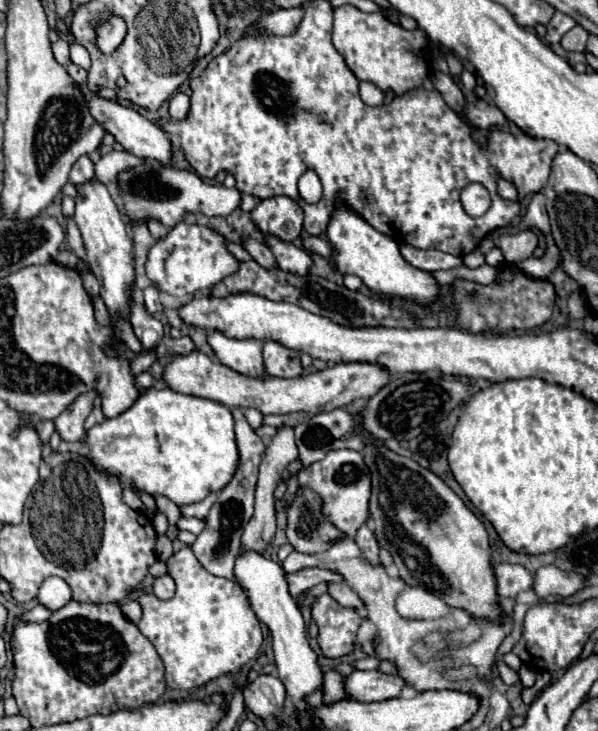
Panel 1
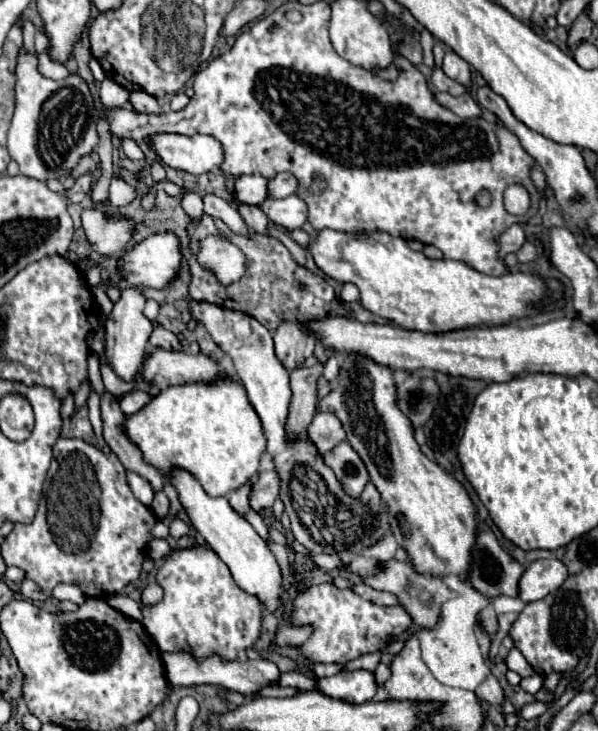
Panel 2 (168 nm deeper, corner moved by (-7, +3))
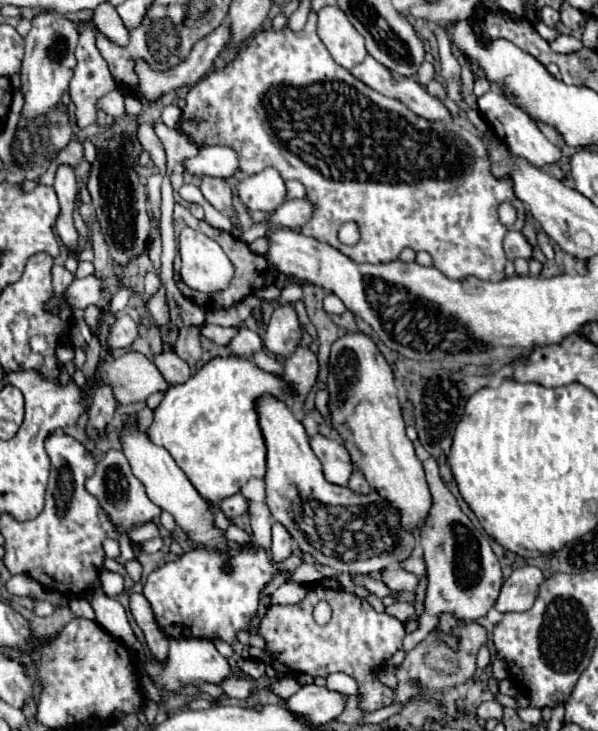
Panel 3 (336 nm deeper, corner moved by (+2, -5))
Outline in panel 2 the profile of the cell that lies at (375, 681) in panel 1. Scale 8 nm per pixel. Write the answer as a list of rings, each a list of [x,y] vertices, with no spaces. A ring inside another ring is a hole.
[[[339,671],[333,677],[317,679],[319,693],[347,703],[367,703],[377,693],[377,683],[369,671]]]

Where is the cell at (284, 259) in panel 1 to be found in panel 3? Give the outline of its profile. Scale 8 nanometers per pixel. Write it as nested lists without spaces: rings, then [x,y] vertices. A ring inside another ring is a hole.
[[[202,177],[200,191],[208,199],[210,205],[214,205],[222,215],[234,219],[236,209],[232,203],[232,189],[224,179],[214,179],[214,177]]]

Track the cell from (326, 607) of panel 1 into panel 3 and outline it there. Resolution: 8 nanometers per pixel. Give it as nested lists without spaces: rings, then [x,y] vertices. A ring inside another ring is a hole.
[[[312,585],[306,599],[298,605],[270,605],[262,623],[260,635],[266,639],[266,653],[288,665],[294,673],[308,673],[312,677],[344,671],[358,679],[358,693],[362,693],[360,707],[364,711],[376,711],[392,703],[394,691],[378,683],[374,665],[382,665],[400,647],[406,635],[404,623],[392,615],[376,613],[364,599],[346,593]],[[324,599],[332,607],[332,619],[326,625],[318,625],[312,617],[314,605]]]

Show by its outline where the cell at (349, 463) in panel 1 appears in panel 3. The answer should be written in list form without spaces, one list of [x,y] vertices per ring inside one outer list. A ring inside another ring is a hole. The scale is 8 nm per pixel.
[[[316,435],[310,439],[310,445],[316,453],[316,457],[320,459],[322,467],[324,467],[324,477],[326,481],[334,483],[334,485],[348,485],[348,479],[354,471],[352,461],[348,451],[344,449],[344,445],[338,439],[328,439],[324,435]]]

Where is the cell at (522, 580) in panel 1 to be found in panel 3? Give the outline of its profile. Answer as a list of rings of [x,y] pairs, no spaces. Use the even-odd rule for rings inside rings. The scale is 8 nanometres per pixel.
[[[430,457],[423,463],[426,471],[426,481],[434,499],[434,505],[430,509],[428,521],[420,529],[420,543],[424,547],[424,559],[428,565],[428,591],[426,591],[426,611],[418,619],[420,627],[406,635],[402,641],[402,651],[410,651],[420,641],[426,639],[426,635],[436,627],[438,615],[444,611],[454,613],[458,619],[476,621],[486,615],[490,607],[494,607],[498,593],[502,589],[502,569],[500,563],[484,537],[482,531],[478,531],[472,521],[460,511],[456,497],[448,491],[448,487],[442,483],[438,475],[438,465]]]

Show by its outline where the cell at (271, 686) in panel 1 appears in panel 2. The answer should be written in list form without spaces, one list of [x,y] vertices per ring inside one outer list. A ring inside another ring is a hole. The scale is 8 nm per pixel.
[[[175,651],[175,653],[163,653],[163,665],[165,665],[165,677],[171,685],[181,685],[181,687],[191,687],[191,685],[223,685],[229,691],[239,691],[243,695],[253,695],[265,685],[271,685],[271,681],[279,679],[279,669],[273,661],[269,659],[255,659],[255,661],[227,661],[221,655],[211,655],[205,657],[203,661],[195,659],[189,651]]]

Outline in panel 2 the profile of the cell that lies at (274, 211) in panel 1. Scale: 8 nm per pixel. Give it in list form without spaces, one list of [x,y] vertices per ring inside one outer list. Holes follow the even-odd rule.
[[[291,195],[285,199],[267,197],[267,201],[263,201],[261,209],[275,225],[281,225],[289,231],[303,227],[303,223],[307,221],[307,205],[297,195]]]

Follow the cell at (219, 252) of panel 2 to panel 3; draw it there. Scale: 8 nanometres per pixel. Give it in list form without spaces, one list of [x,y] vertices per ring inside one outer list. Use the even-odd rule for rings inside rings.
[[[186,227],[180,233],[178,249],[182,257],[182,279],[188,287],[202,293],[216,293],[218,289],[224,289],[224,285],[230,285],[230,277],[234,277],[234,265],[230,265],[230,259],[226,257],[226,253],[222,253],[222,247],[216,241],[200,231]]]

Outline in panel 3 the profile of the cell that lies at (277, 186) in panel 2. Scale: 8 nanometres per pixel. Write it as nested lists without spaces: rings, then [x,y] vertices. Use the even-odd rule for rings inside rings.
[[[286,181],[286,199],[302,199],[306,195],[306,189],[300,181]]]

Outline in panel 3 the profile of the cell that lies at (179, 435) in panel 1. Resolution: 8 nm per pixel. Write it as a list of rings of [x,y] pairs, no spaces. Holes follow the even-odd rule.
[[[216,357],[186,383],[172,385],[164,393],[146,435],[174,457],[206,501],[220,503],[238,493],[250,477],[266,473],[266,449],[254,409],[256,397],[266,393],[286,397],[290,387],[276,375],[258,369],[250,359]]]

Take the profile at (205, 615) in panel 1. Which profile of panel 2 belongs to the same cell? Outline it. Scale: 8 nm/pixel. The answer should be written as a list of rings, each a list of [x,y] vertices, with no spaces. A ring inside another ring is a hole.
[[[207,545],[189,547],[189,549],[175,549],[161,569],[157,571],[157,585],[163,589],[163,601],[153,607],[143,607],[143,627],[153,639],[153,643],[159,647],[159,651],[193,651],[197,659],[205,659],[213,653],[237,659],[239,653],[253,645],[259,637],[261,627],[261,601],[255,595],[245,593],[229,575],[227,565],[217,557],[213,549]]]

